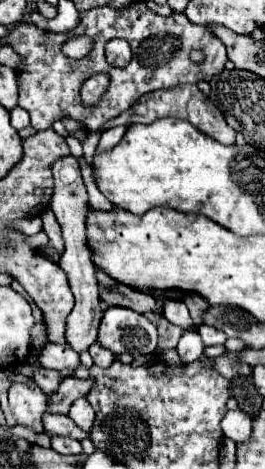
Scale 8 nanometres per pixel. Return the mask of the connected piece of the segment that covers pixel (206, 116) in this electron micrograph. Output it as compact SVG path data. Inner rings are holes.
M185 83L185 85L177 85L173 89L159 89L153 91L149 95L143 95L135 105L131 105L131 109L123 111L119 117L115 117L115 121L107 121L107 127L103 129L111 129L117 125L135 125L135 123L153 123L161 117L177 117L177 119L185 119L191 125L195 125L201 133L213 137L215 141L223 143L223 145L233 145L235 143L235 131L227 125L223 113L219 113L219 109L199 91L197 85Z

